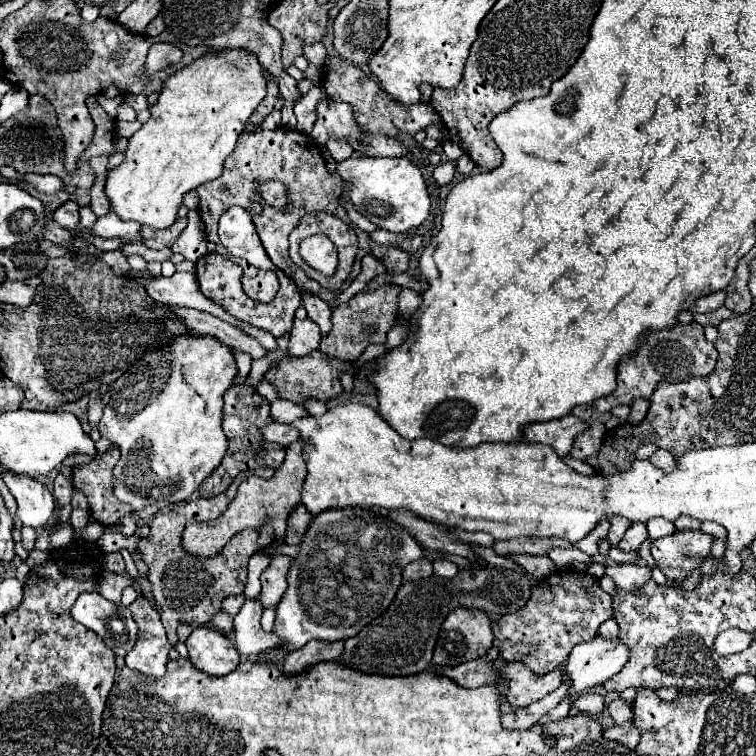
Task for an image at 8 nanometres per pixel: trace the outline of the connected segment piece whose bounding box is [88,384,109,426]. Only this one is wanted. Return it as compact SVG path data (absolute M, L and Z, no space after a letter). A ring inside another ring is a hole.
M102 384L99 390L95 390L89 394L90 406L88 406L88 420L90 420L90 426L96 426L102 418L102 400L99 398L102 394L109 389L109 386Z

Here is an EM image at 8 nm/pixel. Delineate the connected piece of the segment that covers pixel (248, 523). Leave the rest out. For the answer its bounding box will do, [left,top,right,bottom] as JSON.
[182,440,306,556]

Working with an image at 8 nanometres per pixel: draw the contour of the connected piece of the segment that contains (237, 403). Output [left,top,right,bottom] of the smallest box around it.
[200,384,284,496]

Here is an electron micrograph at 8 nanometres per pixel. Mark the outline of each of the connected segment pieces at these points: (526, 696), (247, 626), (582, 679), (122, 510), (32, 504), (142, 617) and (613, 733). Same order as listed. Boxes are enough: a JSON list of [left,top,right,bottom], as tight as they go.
[[502,662,562,708],[234,598,284,656],[564,636,628,692],[72,446,132,524],[2,472,56,528],[126,596,170,678],[602,722,638,748]]

